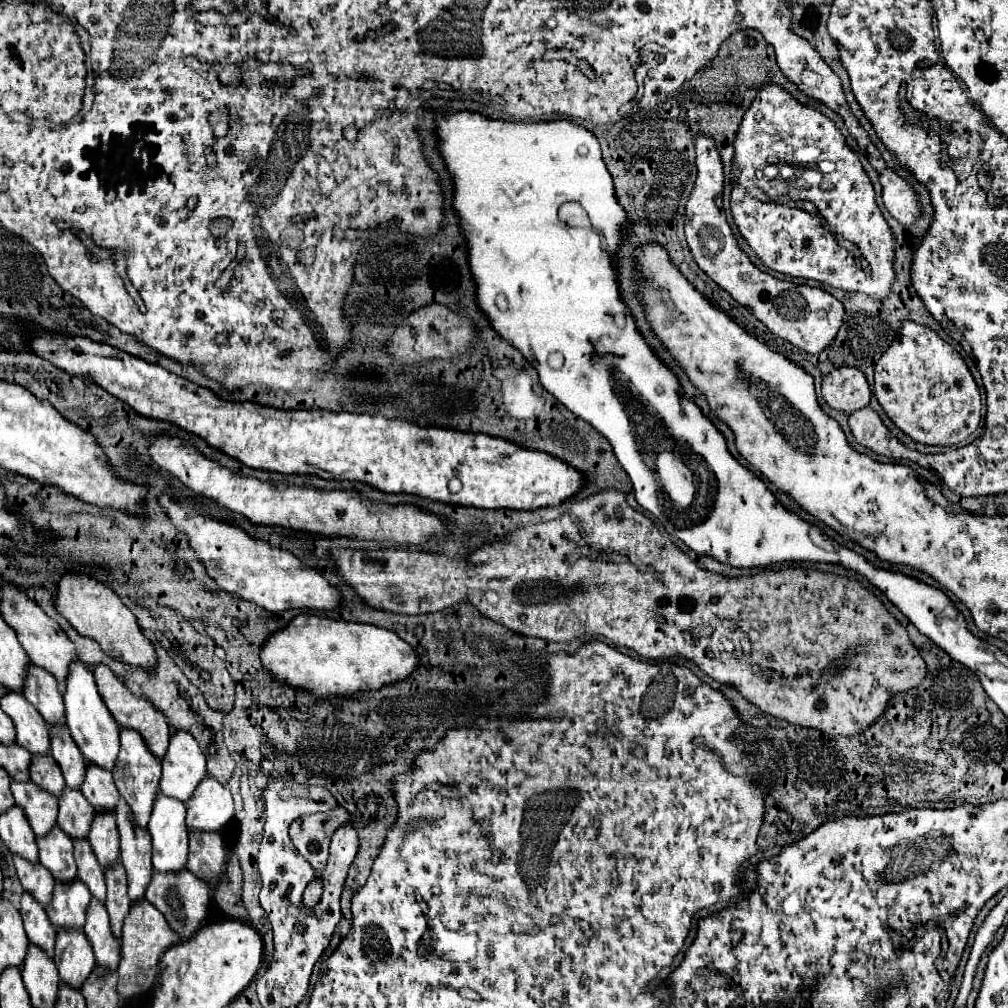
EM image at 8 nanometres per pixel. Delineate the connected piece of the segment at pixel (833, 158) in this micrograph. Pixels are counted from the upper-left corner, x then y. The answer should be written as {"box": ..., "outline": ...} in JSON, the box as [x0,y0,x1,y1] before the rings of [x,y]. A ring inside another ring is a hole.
{"box":[730,85,894,299],"outline":[[[768,85],[756,95],[746,111],[734,139],[734,151],[730,209],[742,237],[768,269],[792,277],[814,279],[846,291],[862,291],[874,299],[886,299],[886,295],[890,295],[894,283],[892,231],[876,205],[872,183],[858,157],[848,149],[838,127],[828,117],[816,109],[800,105],[778,85]],[[786,151],[794,155],[794,159],[790,159],[792,167],[778,163]],[[768,163],[778,163],[778,187],[776,181],[766,179],[764,175]]]}

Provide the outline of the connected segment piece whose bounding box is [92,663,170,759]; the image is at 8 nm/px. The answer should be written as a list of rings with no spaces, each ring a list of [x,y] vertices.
[[[100,663],[100,665],[94,665],[94,667],[92,667],[92,673],[94,673],[94,679],[96,679],[98,691],[100,691],[102,699],[104,699],[104,703],[106,703],[106,707],[110,709],[112,717],[116,719],[116,723],[118,723],[120,727],[130,727],[130,729],[138,731],[138,733],[144,737],[148,749],[150,749],[156,757],[162,759],[162,755],[166,753],[168,741],[170,741],[170,725],[168,725],[166,717],[162,715],[162,711],[158,711],[152,703],[148,703],[146,697],[134,695],[134,693],[112,673],[110,667],[106,667],[106,665],[102,665],[102,663]]]

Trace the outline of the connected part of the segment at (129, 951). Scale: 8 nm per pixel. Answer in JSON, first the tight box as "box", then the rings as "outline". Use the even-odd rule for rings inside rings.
{"box":[118,899,180,997],"outline":[[[146,899],[132,903],[128,917],[124,919],[122,927],[122,961],[118,965],[118,993],[124,997],[134,997],[146,993],[158,973],[158,963],[168,947],[174,947],[180,943],[180,935],[170,929],[164,915],[152,907]]]}

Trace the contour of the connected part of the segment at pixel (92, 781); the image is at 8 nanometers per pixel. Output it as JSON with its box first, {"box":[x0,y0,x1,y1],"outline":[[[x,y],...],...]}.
{"box":[80,761,120,811],"outline":[[[88,761],[86,777],[84,777],[80,791],[86,795],[86,799],[92,803],[92,807],[96,811],[114,809],[120,799],[118,789],[114,787],[112,773],[108,769],[102,769],[102,767],[90,763],[90,761]]]}

